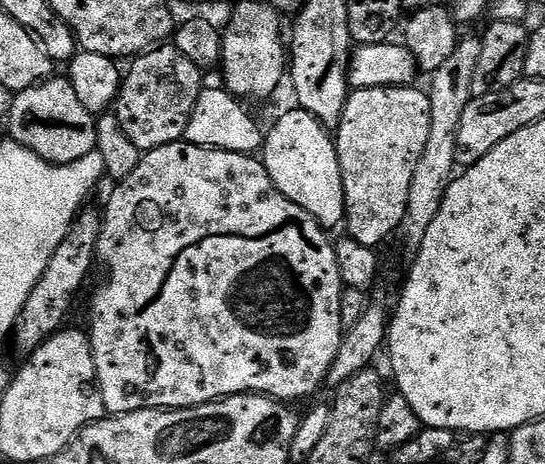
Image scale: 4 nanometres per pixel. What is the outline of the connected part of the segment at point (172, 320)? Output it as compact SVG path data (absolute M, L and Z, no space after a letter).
M186 140L181 142L170 142L164 146L156 145L148 149L142 160L129 172L129 176L124 182L118 183L114 187L116 190L107 198L107 207L102 207L103 227L101 236L97 244L97 258L107 269L107 283L99 286L95 290L95 295L91 298L91 330L89 337L91 339L91 351L93 352L93 364L95 365L95 380L99 384L99 395L103 401L104 411L108 415L128 414L138 410L180 410L190 406L200 406L206 402L216 402L219 398L228 398L234 394L265 394L269 398L278 398L280 402L295 404L298 398L307 398L310 394L315 394L319 389L324 389L327 381L327 375L331 373L333 360L337 360L337 352L343 343L345 333L341 324L341 296L345 289L341 280L341 272L337 268L337 256L335 255L335 242L332 235L324 230L323 226L305 208L293 204L275 185L269 176L269 172L263 167L262 161L258 157L249 154L238 154L228 150L210 150L204 146L194 146L193 143Z

